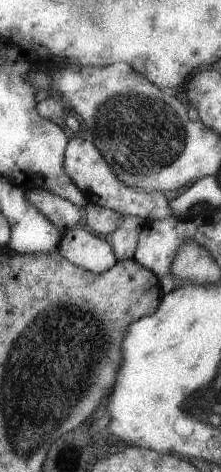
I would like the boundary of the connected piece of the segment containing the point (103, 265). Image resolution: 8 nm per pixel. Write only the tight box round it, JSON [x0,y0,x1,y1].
[58,227,118,274]

